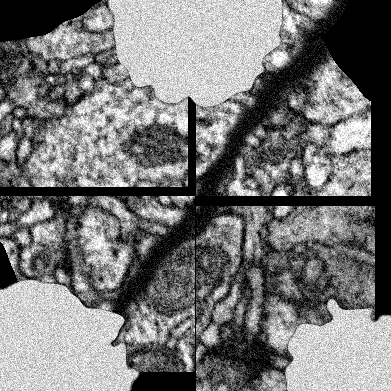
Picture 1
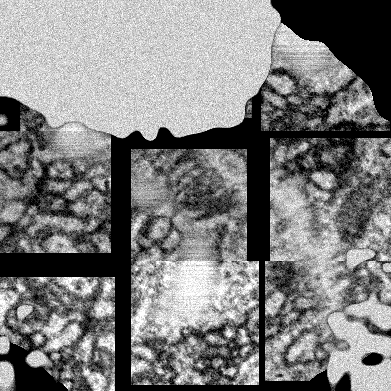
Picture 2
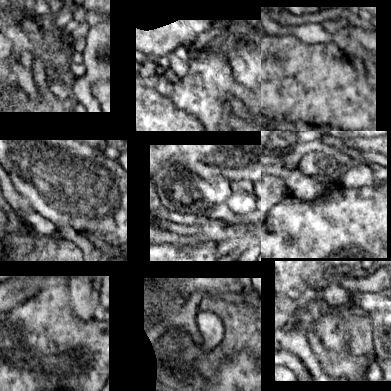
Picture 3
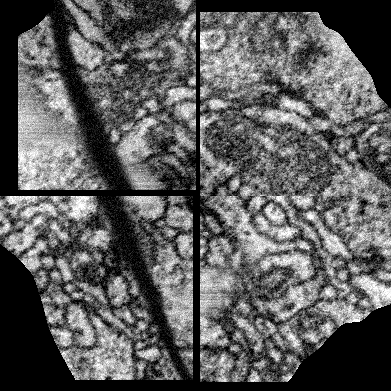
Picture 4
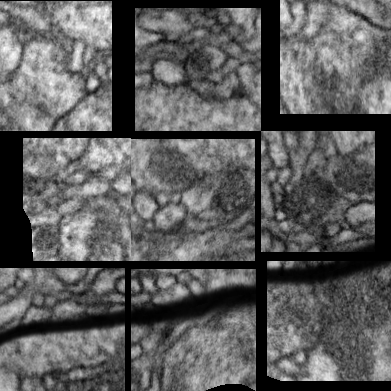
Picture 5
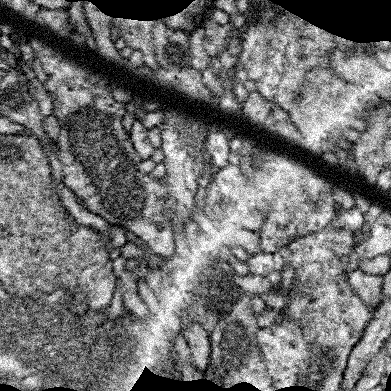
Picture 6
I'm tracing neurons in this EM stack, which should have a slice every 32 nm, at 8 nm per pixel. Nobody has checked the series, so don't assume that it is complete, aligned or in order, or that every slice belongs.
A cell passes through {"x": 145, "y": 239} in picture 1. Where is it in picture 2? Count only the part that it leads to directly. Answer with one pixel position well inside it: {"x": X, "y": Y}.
{"x": 90, "y": 204}

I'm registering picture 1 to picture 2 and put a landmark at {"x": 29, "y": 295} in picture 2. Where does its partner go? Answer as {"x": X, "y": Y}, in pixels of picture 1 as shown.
{"x": 60, "y": 268}

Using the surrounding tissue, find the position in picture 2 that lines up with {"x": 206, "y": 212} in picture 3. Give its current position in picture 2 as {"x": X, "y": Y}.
{"x": 179, "y": 198}

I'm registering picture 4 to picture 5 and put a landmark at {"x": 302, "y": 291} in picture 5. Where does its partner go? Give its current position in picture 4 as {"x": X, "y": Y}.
{"x": 236, "y": 46}

